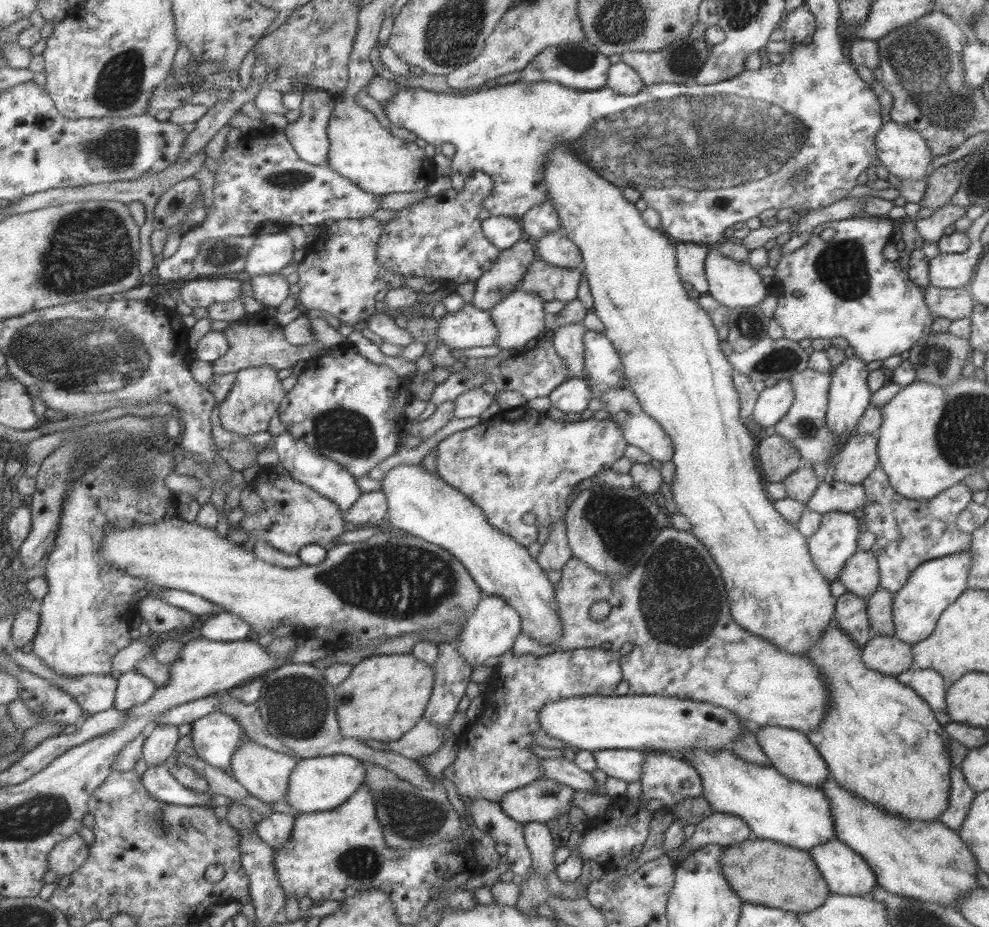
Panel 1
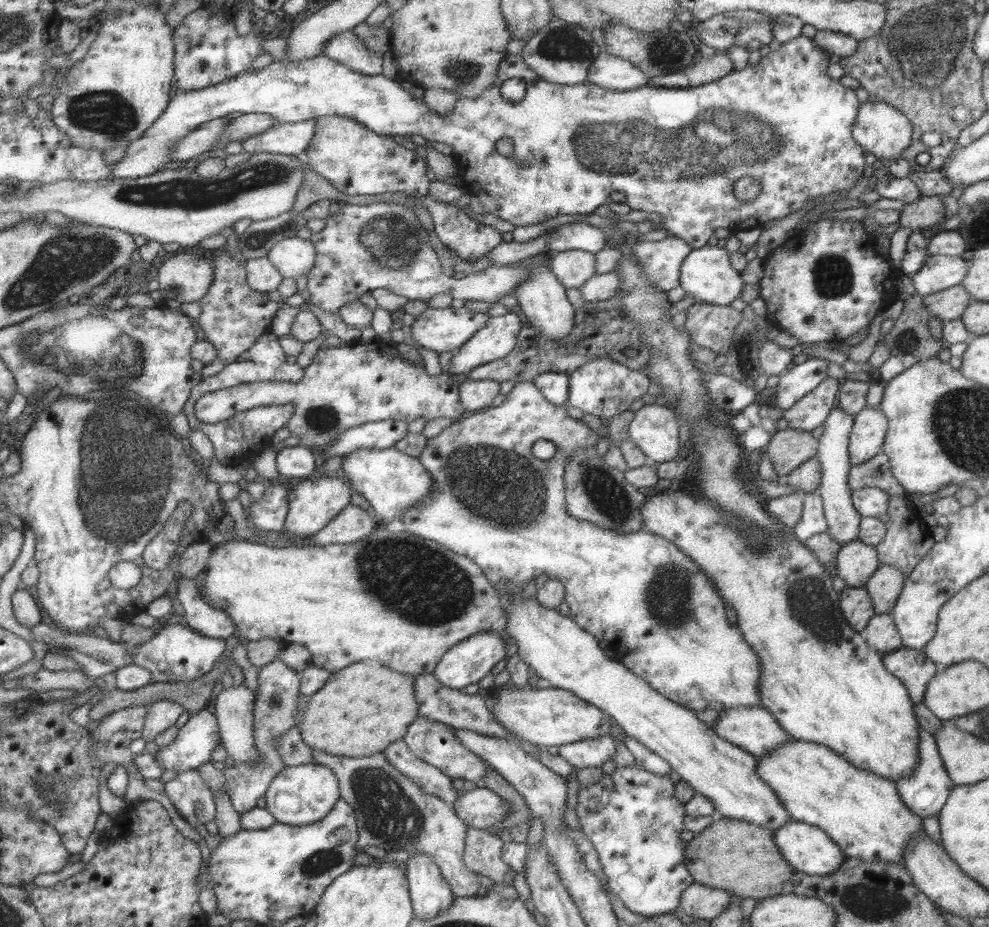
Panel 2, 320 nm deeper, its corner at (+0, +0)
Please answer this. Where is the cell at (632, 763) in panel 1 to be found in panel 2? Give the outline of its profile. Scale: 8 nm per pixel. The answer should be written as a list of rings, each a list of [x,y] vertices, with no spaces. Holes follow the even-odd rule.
[[[603,735],[577,742],[561,744],[557,755],[564,758],[572,767],[577,769],[585,767],[600,767],[603,762],[613,758],[615,745],[612,735]]]

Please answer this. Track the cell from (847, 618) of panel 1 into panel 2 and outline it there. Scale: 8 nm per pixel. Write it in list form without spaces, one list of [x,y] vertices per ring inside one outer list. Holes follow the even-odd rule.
[[[844,587],[840,595],[840,609],[847,624],[859,632],[874,615],[873,605],[863,587]]]

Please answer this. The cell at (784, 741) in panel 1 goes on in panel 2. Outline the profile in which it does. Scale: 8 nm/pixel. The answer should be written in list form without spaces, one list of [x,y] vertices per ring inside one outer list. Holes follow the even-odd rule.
[[[759,705],[736,706],[716,711],[716,717],[711,727],[719,738],[742,748],[755,757],[766,755],[790,737],[777,724],[774,716]]]

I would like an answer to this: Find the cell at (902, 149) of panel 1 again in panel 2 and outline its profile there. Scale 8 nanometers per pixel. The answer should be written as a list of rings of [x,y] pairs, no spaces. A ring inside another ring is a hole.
[[[868,100],[860,104],[857,110],[851,136],[863,150],[867,150],[882,162],[889,163],[900,158],[900,152],[909,144],[912,130],[909,120],[901,112],[884,102]]]

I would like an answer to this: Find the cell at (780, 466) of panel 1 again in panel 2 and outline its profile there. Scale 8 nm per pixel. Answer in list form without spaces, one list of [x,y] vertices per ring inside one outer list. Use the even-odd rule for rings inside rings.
[[[786,428],[771,434],[765,446],[767,457],[779,477],[809,460],[816,452],[818,440],[810,431]]]

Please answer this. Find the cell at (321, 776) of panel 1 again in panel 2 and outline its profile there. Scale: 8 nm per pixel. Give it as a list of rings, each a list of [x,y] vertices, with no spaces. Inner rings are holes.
[[[315,762],[286,766],[285,770],[272,780],[266,792],[266,808],[275,816],[277,822],[291,826],[316,823],[335,807],[337,800],[339,791],[336,775],[326,766]]]

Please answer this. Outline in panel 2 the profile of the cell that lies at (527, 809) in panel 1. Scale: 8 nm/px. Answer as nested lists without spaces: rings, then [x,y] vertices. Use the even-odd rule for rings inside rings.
[[[467,786],[452,808],[465,826],[484,829],[499,822],[510,810],[509,803],[484,786]]]

